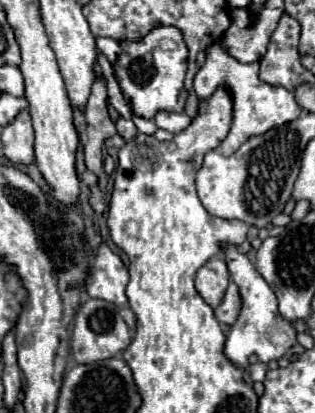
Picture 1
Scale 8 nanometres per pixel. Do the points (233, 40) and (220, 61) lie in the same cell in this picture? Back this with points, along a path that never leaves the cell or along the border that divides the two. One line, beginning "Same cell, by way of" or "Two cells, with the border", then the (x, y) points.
Two cells, with the border (219, 42), (219, 45), (231, 57), (234, 57), (241, 63), (251, 64), (260, 62)

